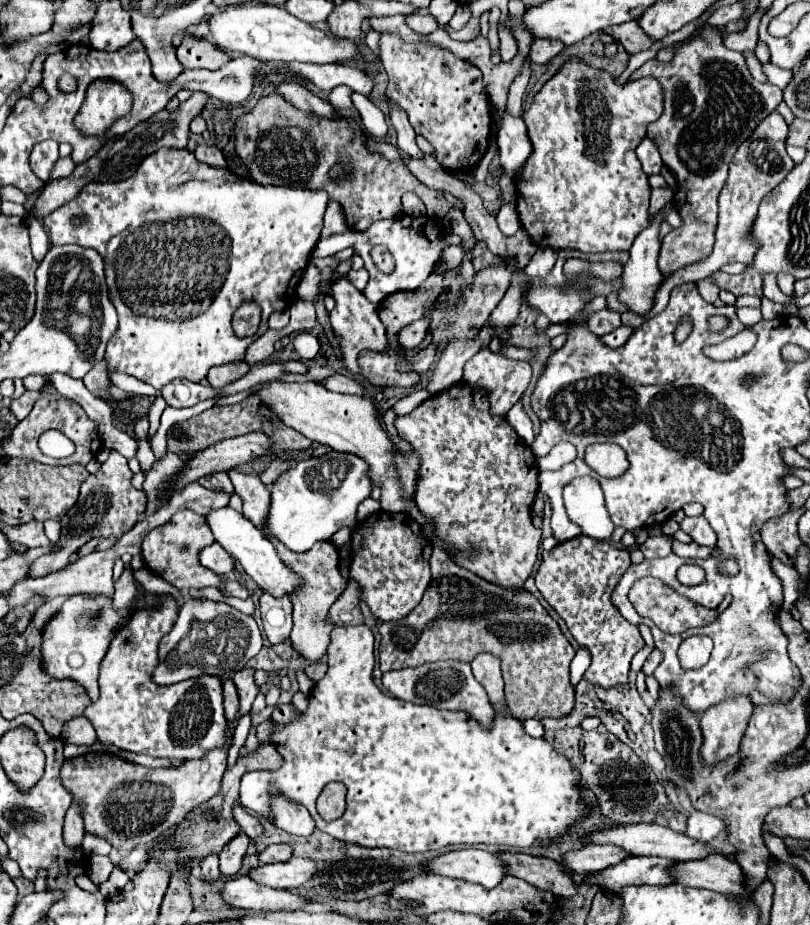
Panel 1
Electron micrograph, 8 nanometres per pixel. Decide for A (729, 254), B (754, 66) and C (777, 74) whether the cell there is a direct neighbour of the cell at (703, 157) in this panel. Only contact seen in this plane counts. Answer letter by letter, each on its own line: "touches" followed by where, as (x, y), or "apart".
A: touches (718, 196)
B: touches (750, 72)
C: touches (775, 85)

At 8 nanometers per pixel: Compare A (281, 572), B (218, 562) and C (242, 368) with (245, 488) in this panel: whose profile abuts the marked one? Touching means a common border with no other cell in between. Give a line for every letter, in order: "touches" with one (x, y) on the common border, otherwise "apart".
A: touches (252, 522)
B: apart
C: apart

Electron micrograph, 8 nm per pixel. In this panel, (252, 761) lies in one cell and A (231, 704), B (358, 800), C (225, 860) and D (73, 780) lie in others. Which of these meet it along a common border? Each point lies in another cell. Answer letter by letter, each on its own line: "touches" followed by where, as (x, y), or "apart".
A: apart
B: touches (260, 768)
C: touches (229, 841)
D: touches (206, 800)

